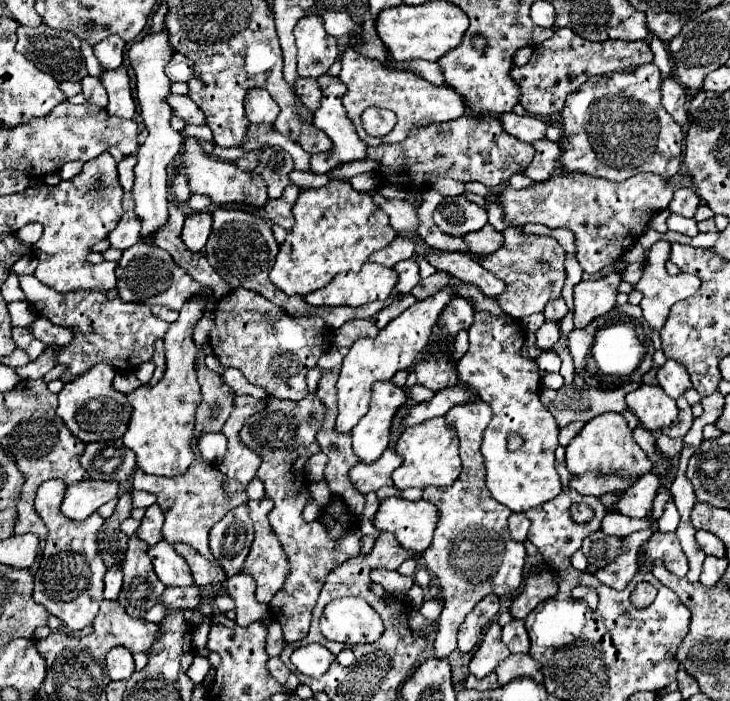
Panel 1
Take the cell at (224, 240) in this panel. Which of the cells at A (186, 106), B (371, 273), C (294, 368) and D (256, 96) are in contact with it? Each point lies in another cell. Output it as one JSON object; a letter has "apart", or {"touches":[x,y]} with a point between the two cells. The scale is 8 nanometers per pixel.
{"A":"apart","B":{"touches":[344,305]},"C":{"touches":[283,309]},"D":"apart"}

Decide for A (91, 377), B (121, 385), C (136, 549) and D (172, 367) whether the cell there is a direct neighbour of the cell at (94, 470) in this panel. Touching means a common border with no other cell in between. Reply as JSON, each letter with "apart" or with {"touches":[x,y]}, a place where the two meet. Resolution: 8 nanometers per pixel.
{"A":{"touches":[103,439]},"B":"apart","C":"apart","D":{"touches":[130,449]}}

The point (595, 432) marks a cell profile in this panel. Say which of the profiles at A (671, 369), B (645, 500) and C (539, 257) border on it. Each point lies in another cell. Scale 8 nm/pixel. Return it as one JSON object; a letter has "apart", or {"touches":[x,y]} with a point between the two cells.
{"A":"apart","B":{"touches":[642,475]},"C":"apart"}

